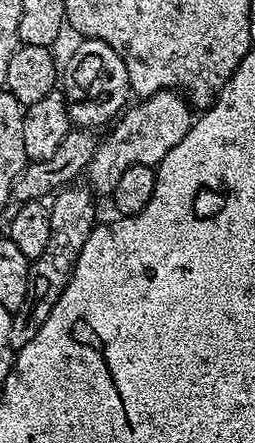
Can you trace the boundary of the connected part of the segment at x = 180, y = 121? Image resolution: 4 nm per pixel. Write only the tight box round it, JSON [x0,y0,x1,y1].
[88,90,192,196]

